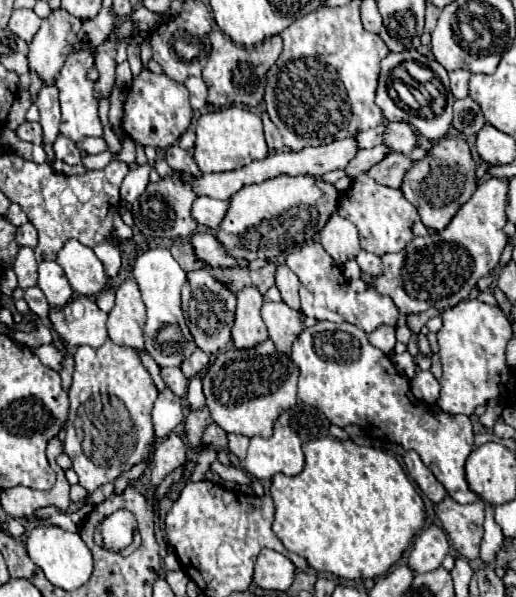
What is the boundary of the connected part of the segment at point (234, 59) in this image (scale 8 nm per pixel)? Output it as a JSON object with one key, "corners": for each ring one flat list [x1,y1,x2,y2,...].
{"corners":[[212,30,210,42,212,42,210,58,202,70,202,78,208,86,208,104,214,108,220,108,220,110,230,108,230,106,248,106,248,108,260,106,260,102,264,100,266,86,268,86,266,74,282,52,282,38,272,36,272,38,264,40,260,46,254,46,248,50,244,46,234,44,220,30]]}

